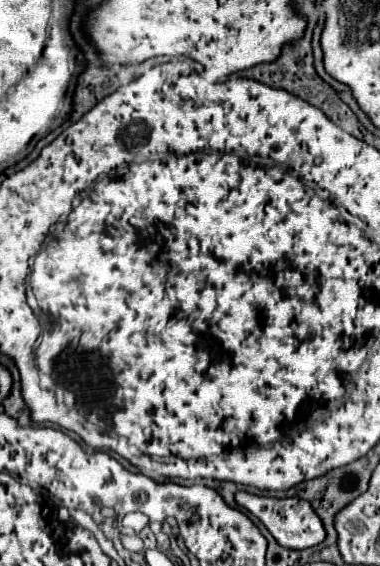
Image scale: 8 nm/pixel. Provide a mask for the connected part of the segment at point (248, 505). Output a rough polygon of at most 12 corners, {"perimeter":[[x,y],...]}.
{"perimeter":[[237,491],[235,501],[281,547],[307,549],[325,539],[311,503]]}

